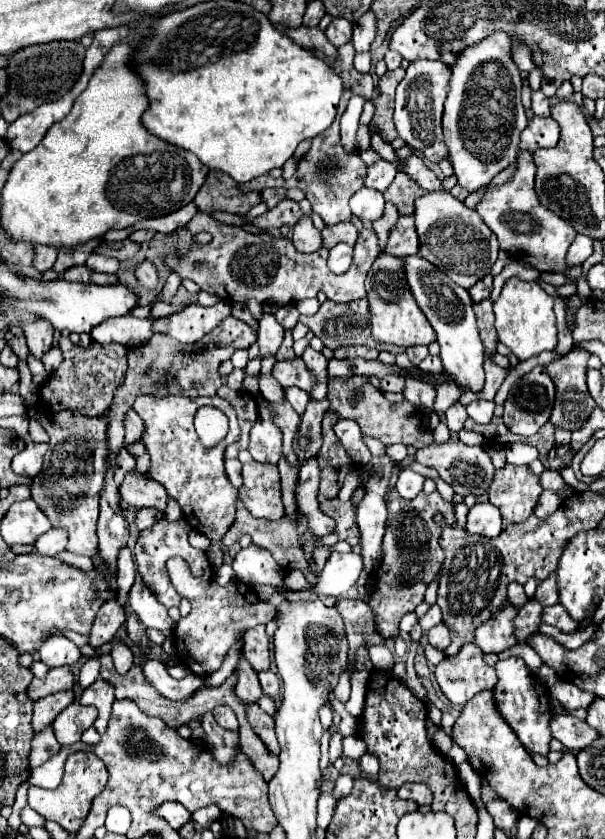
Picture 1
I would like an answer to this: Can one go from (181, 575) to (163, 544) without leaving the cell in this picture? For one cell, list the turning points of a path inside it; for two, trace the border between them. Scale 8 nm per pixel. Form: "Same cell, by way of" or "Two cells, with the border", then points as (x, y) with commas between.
Two cells, with the border (181, 597), (176, 592), (172, 581), (169, 581), (166, 562), (173, 557), (183, 558), (188, 563), (192, 574), (195, 577), (200, 577)

